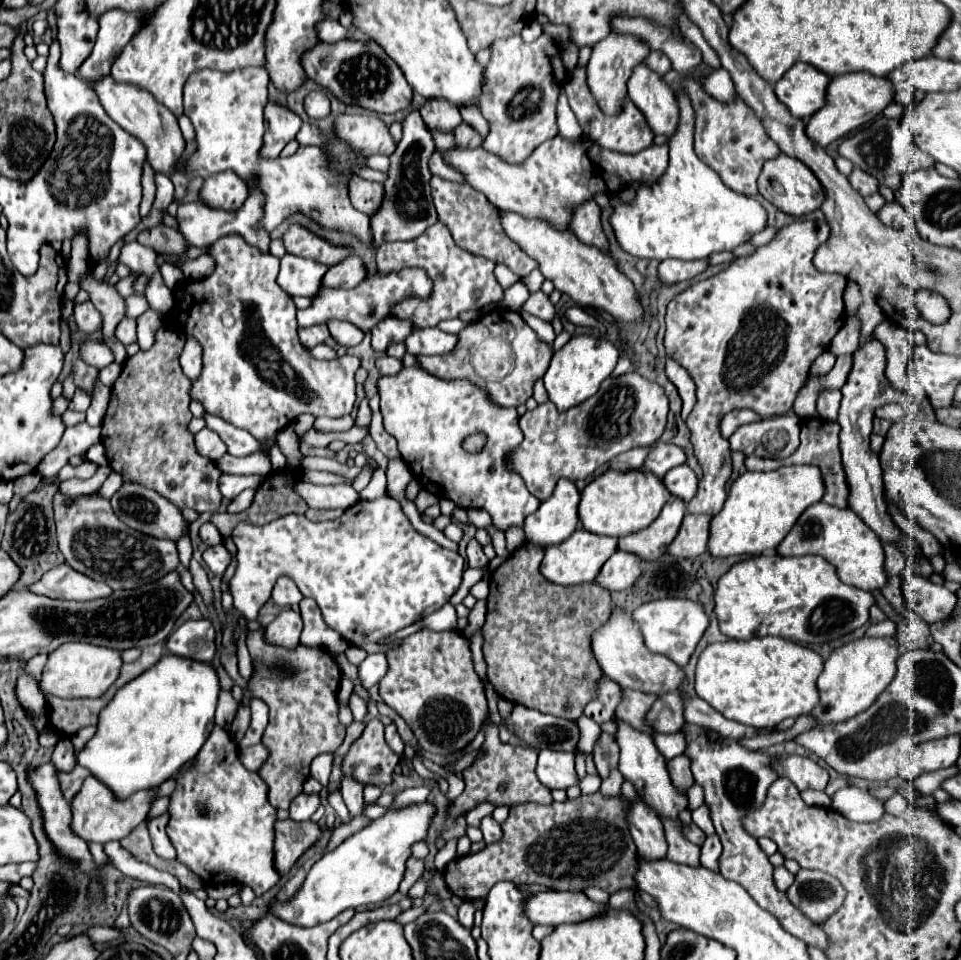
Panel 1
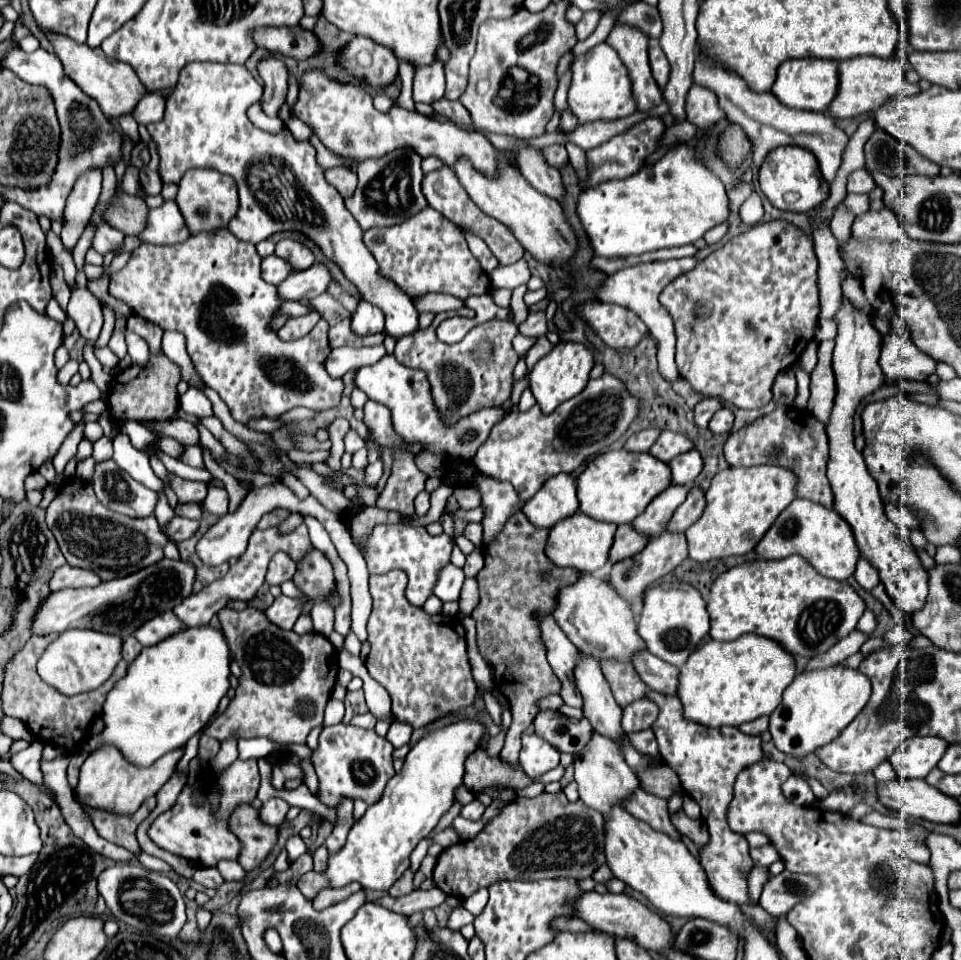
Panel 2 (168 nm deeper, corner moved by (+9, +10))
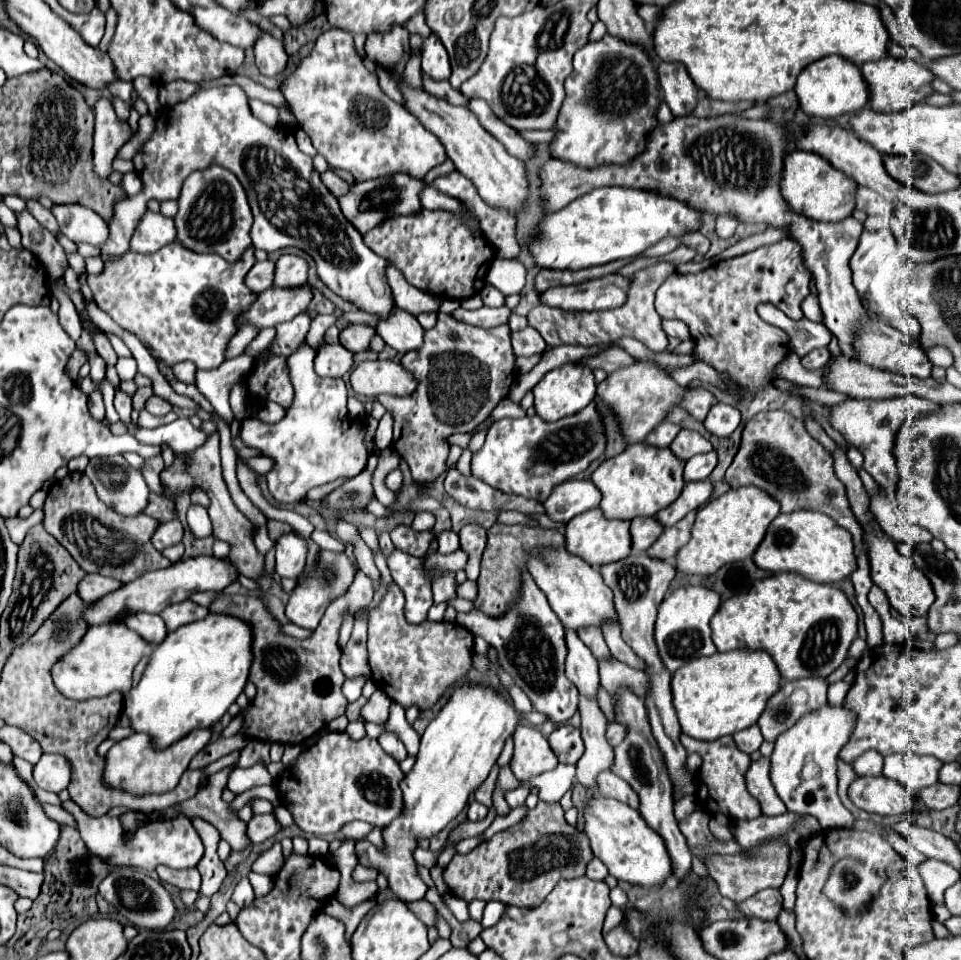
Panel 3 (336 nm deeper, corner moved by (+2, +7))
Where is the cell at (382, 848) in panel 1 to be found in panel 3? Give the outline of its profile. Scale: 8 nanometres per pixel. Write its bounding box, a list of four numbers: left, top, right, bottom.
[355,683,548,903]

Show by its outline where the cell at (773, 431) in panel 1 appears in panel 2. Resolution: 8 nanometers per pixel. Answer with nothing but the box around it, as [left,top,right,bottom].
[710,406,734,434]

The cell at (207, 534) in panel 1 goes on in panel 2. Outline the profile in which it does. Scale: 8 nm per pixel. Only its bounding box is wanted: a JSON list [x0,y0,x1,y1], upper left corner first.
[164,516,200,542]

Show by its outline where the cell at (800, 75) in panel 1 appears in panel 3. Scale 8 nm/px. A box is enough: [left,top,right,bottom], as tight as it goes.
[795,55,869,117]

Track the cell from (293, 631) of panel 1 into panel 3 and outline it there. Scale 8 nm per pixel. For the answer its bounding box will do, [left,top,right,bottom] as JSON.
[285,549,357,631]

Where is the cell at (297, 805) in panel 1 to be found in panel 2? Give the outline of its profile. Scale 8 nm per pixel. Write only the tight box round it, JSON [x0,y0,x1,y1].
[260,798,290,826]

